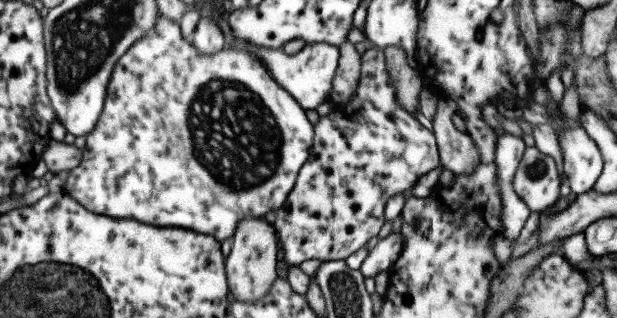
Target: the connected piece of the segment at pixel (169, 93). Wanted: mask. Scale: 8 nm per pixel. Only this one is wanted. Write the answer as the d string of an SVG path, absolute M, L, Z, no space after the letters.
M159 16L153 30L135 42L114 65L102 114L92 132L86 135L82 163L69 172L70 176L64 182L64 192L94 214L108 216L114 220L136 220L155 227L190 229L210 234L222 242L234 234L240 220L263 218L266 213L276 212L284 206L288 194L296 185L300 168L310 157L309 152L314 143L314 124L306 117L306 111L276 82L259 56L228 46L216 54L200 54L190 42L183 39L179 23Z

